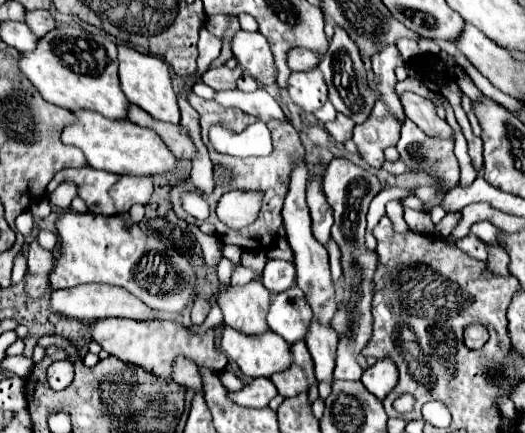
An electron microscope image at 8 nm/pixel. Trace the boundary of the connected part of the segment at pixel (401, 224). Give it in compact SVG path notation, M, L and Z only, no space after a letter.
M390 201L386 205L386 215L390 217L390 221L394 225L394 231L398 231L398 233L410 233L410 227L404 221L404 207L398 201Z

